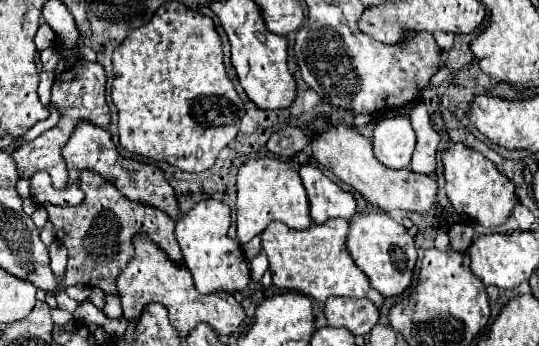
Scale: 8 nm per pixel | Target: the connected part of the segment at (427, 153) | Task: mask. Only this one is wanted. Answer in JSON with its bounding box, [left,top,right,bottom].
[407,104,441,174]

